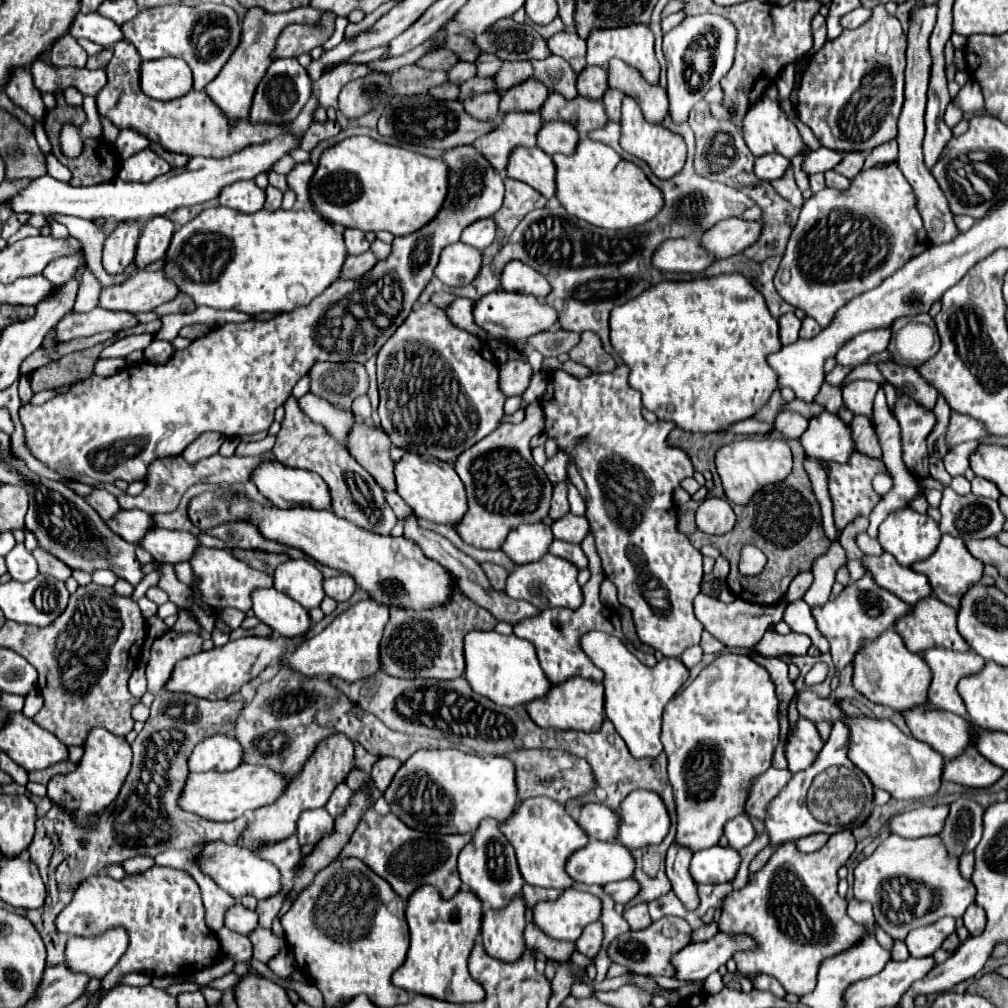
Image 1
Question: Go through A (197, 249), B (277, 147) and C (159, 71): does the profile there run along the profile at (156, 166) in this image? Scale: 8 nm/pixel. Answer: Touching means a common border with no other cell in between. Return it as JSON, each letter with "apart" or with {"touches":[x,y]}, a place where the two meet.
{"A":"apart","B":{"touches":[143,181]},"C":"apart"}

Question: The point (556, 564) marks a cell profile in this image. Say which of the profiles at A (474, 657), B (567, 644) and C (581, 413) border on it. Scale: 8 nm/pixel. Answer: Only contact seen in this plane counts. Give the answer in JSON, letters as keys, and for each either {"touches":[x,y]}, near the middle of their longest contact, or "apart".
{"A":"apart","B":{"touches":[568,607]},"C":"apart"}

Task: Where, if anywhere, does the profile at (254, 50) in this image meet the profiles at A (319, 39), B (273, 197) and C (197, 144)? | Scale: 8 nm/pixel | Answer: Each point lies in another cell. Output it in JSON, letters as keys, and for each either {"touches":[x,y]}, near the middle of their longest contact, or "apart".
{"A":{"touches":[290,24]},"B":"apart","C":{"touches":[221,109]}}

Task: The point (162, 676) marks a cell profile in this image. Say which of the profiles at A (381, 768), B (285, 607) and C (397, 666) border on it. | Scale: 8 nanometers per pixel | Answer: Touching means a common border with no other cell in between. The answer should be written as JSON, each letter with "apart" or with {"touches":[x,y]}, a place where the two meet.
{"A":"apart","B":"apart","C":"apart"}

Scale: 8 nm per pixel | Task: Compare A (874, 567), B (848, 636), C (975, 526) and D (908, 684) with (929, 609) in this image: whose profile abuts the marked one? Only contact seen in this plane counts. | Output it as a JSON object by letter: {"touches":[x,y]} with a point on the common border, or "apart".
{"A":{"touches":[921,599]},"B":{"touches":[902,618]},"C":"apart","D":{"touches":[905,643]}}

